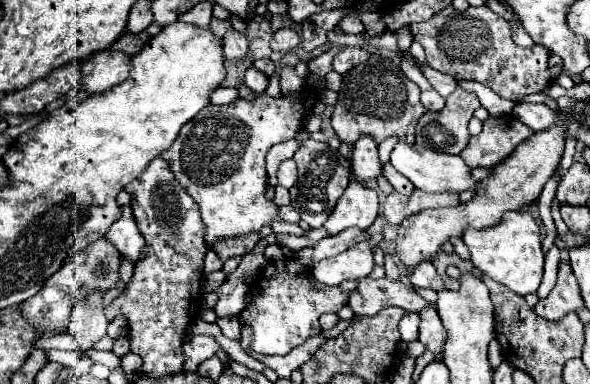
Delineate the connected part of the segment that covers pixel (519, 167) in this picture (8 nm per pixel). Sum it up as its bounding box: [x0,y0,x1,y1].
[394,125,566,275]

